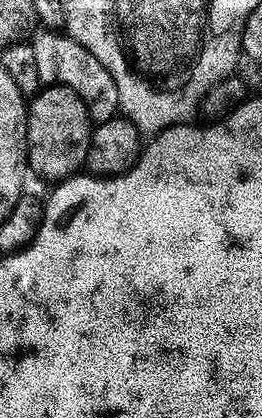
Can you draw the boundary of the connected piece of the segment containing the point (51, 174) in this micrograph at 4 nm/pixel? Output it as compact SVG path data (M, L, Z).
M46 86L32 96L25 116L27 121L27 167L41 179L60 181L85 167L89 152L91 120L85 102L66 87Z

